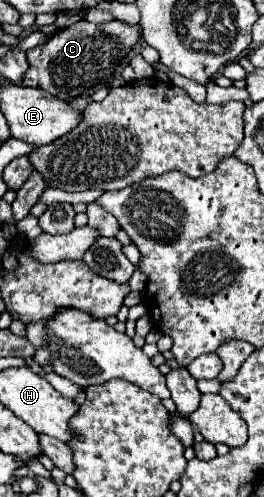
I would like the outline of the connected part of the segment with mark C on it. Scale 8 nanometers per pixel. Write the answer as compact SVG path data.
M80 19L76 25L50 35L48 43L36 45L26 51L30 69L24 75L22 83L28 87L44 89L54 97L70 101L88 89L108 83L118 65L138 41L142 41L140 25L128 25L124 21L90 23L86 19Z

